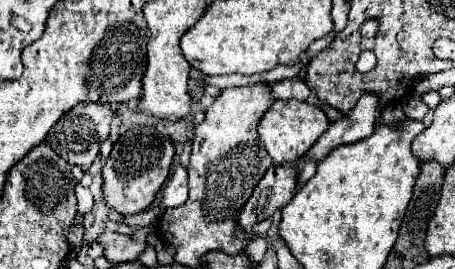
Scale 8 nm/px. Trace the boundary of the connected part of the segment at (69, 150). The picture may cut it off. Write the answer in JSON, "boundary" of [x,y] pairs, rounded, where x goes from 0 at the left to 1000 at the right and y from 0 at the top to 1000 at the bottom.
{"boundary":[[[169,387],[169,394],[160,394],[160,409],[143,416],[143,431],[125,446],[116,483],[103,498],[99,528],[112,535],[116,558],[125,558],[125,572],[134,572],[134,587],[143,587],[156,617],[174,617],[182,639],[191,639],[196,617],[204,610],[209,580],[218,572],[222,528],[231,528],[235,506],[240,506],[244,446],[248,446],[244,394],[231,394],[231,387]]]}

